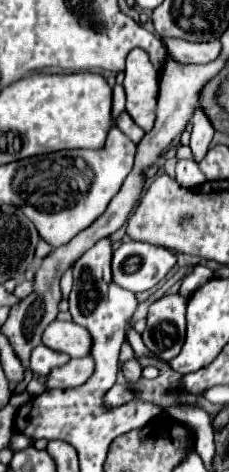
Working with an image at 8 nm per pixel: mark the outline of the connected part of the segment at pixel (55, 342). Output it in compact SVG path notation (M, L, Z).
M52 321L44 335L42 343L54 351L68 353L70 357L86 357L90 355L92 347L92 335L82 325L76 325L74 321Z

